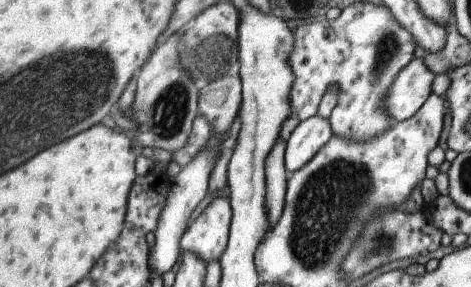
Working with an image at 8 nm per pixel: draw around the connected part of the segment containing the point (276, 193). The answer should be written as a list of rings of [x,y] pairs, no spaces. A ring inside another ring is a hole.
[[[281,140],[271,149],[265,161],[266,205],[268,205],[269,232],[280,217],[285,196],[286,164]]]

